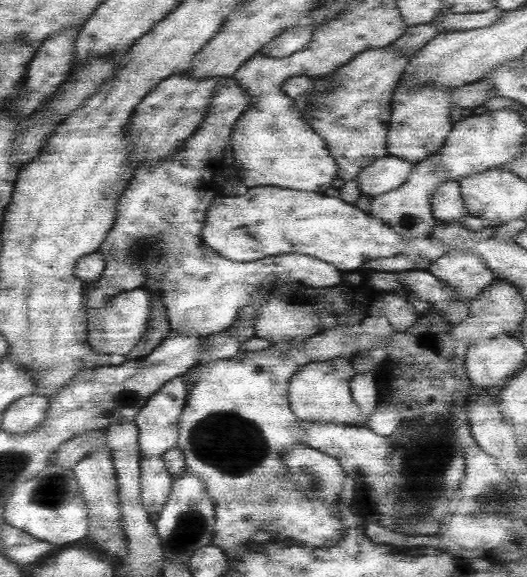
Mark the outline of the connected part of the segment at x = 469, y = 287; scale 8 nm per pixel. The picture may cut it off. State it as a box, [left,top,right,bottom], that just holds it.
[426,250,496,300]

